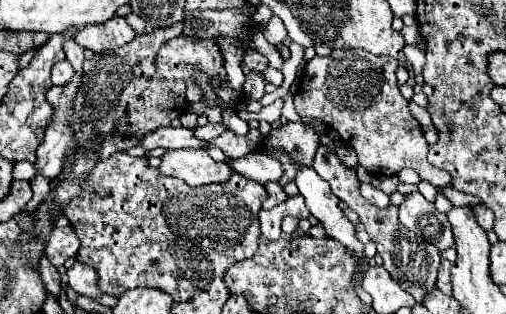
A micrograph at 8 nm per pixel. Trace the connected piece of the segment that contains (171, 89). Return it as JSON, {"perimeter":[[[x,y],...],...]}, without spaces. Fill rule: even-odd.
{"perimeter":[[[182,23],[136,35],[128,45],[98,53],[84,63],[84,91],[78,95],[78,101],[74,101],[72,115],[78,147],[82,147],[94,133],[100,131],[104,137],[100,137],[98,153],[100,159],[108,159],[116,151],[126,151],[138,145],[148,131],[170,125],[172,119],[180,117],[188,109],[186,83],[166,81],[154,69],[154,57],[160,45],[178,35],[182,35]]]}

